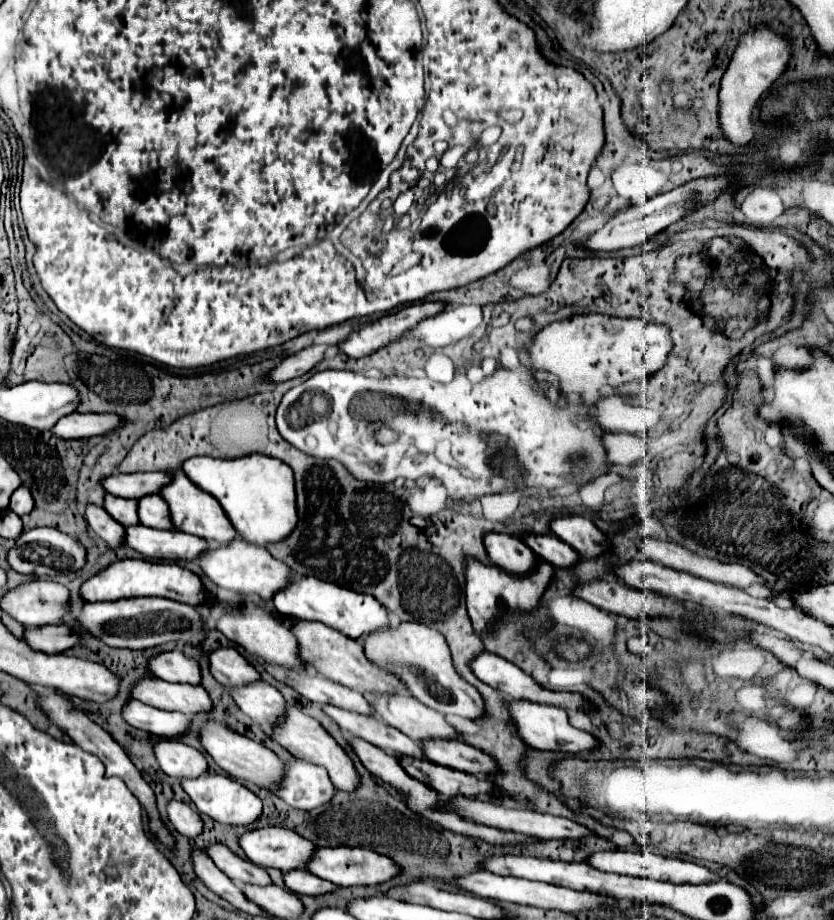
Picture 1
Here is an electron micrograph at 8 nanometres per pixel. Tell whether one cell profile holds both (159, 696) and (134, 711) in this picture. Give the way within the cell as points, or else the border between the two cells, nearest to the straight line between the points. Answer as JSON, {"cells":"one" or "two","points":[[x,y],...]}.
{"cells":"two","points":[[132,699],[140,700],[145,704],[150,704],[151,706],[160,708],[161,710],[182,712],[183,714],[190,715]]}

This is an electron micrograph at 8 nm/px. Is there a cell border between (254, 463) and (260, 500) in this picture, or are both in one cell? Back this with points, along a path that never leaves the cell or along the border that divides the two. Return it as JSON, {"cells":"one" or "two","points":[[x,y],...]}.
{"cells":"one","points":[[257,482]]}

